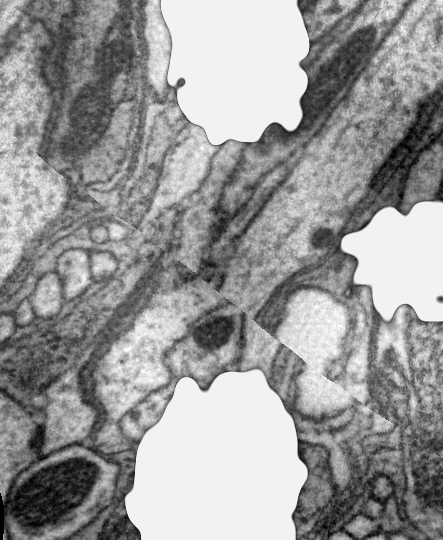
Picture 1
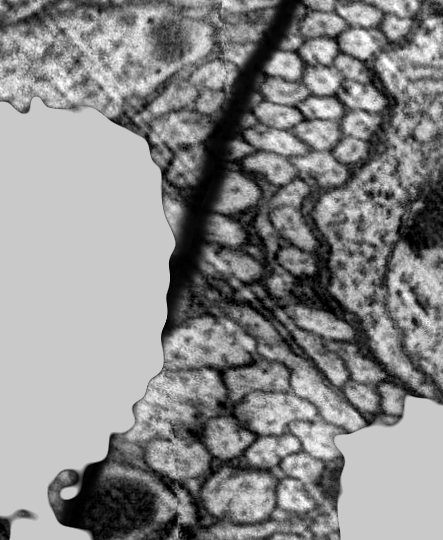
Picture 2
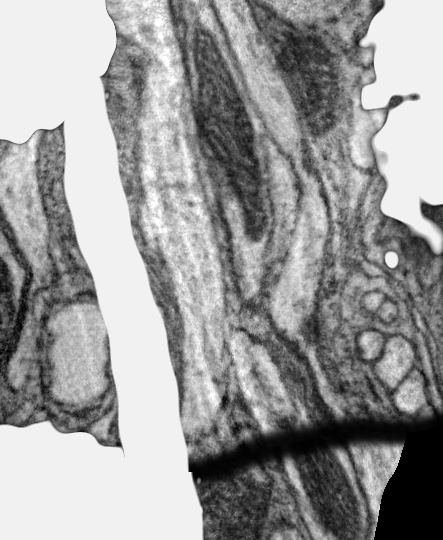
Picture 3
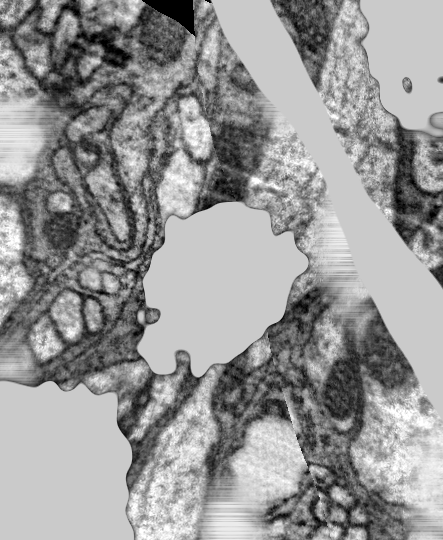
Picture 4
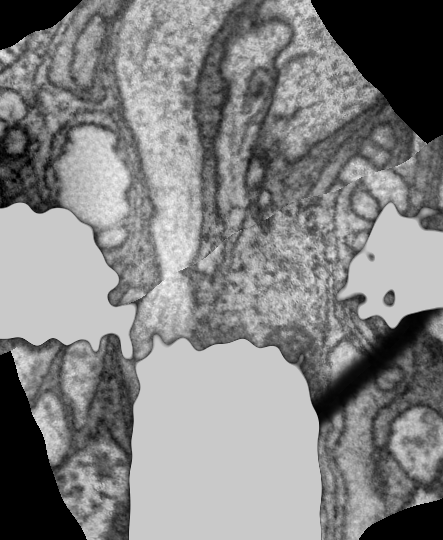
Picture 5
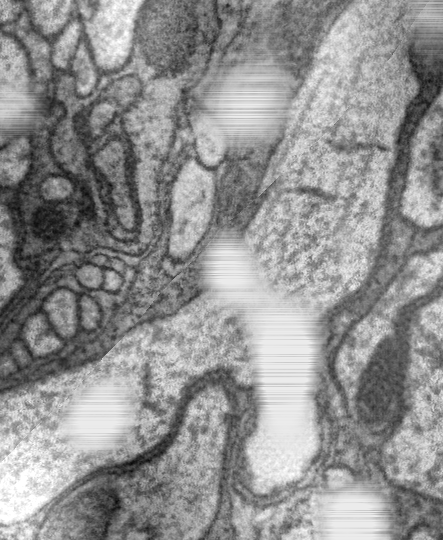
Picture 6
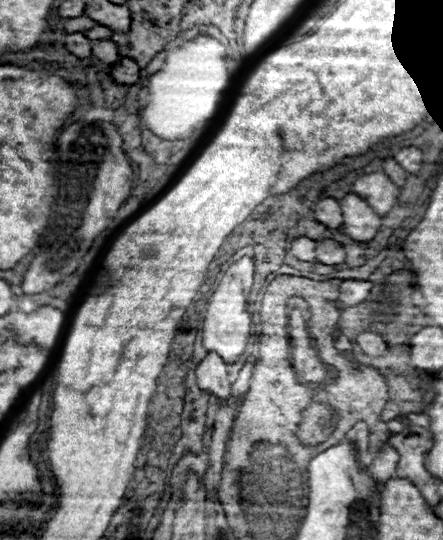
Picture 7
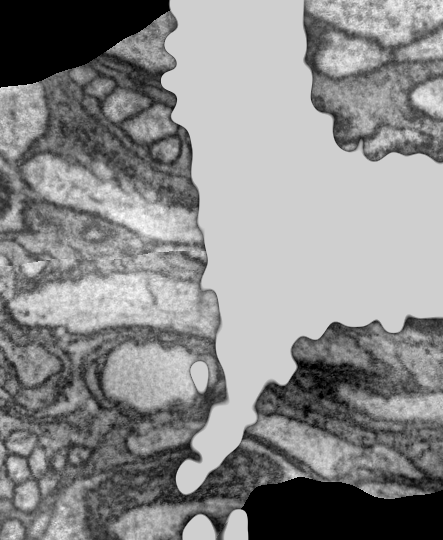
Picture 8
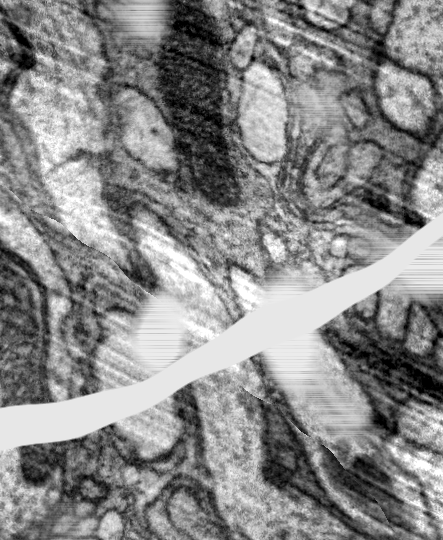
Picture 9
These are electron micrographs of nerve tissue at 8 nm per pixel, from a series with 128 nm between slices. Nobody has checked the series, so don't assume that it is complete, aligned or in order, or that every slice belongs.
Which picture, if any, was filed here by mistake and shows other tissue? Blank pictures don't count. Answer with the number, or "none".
2

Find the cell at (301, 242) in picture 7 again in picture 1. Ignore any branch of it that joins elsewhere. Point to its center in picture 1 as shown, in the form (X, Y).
(117, 231)

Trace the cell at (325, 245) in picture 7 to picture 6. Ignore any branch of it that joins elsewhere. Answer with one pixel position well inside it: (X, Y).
(90, 276)

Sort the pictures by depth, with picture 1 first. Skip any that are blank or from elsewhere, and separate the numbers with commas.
1, 3, 8, 9, 5, 4, 6, 7

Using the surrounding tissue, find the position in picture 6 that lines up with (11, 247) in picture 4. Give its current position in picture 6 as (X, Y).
(4, 237)

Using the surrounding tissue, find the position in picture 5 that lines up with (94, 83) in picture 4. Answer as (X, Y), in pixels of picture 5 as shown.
(406, 383)

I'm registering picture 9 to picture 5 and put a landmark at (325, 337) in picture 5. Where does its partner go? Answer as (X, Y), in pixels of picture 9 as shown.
(251, 192)

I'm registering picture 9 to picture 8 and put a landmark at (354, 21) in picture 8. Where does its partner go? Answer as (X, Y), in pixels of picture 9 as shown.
(424, 47)

